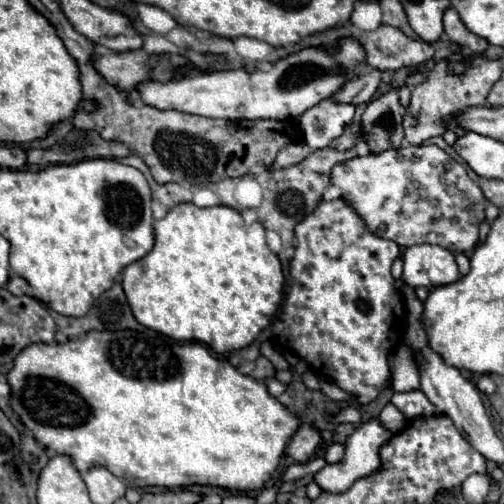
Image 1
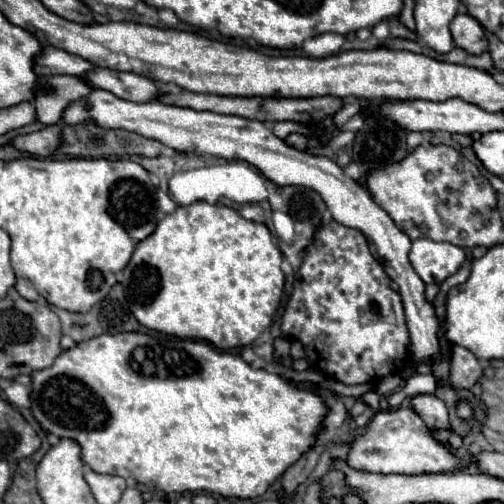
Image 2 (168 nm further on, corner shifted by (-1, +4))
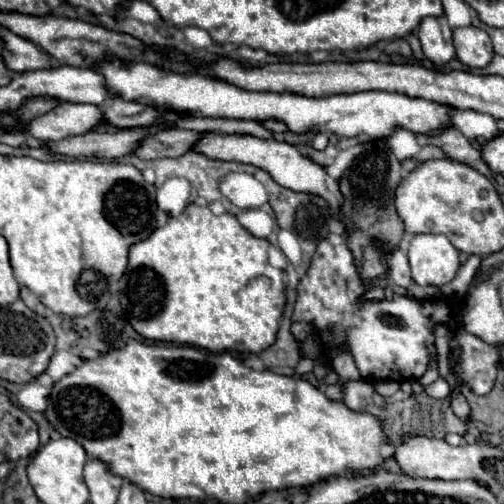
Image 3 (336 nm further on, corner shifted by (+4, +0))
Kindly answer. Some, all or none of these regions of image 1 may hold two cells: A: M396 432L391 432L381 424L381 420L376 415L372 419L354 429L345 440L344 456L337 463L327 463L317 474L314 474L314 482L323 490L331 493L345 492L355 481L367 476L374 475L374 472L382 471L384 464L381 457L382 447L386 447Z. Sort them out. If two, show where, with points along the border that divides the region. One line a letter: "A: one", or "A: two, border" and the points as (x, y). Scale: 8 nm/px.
A: one

